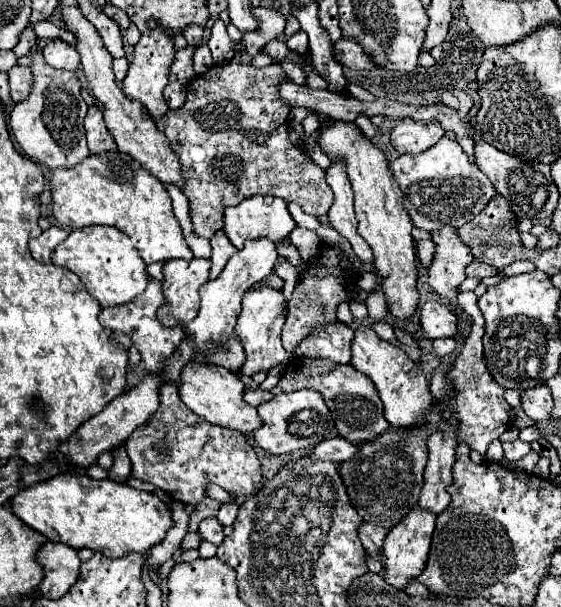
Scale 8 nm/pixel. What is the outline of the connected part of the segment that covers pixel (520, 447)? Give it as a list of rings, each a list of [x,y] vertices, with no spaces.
[[[522,440],[504,442],[502,448],[504,448],[504,458],[510,460],[510,462],[512,460],[520,460],[520,458],[524,458],[530,452],[530,444],[528,442],[522,442]]]

